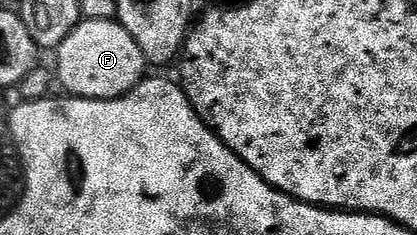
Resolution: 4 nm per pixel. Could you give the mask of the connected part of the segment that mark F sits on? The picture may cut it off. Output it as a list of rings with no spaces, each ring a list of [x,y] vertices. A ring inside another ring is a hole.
[[[82,19],[77,29],[56,48],[55,56],[57,56],[55,76],[60,87],[62,84],[69,91],[66,93],[70,97],[82,96],[85,100],[117,100],[120,96],[126,96],[135,85],[141,83],[147,71],[145,56],[139,50],[135,38],[131,38],[131,34],[127,34],[125,27],[117,20]]]

